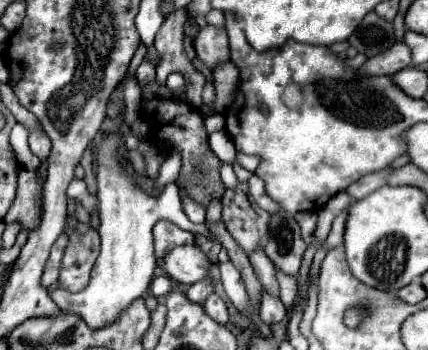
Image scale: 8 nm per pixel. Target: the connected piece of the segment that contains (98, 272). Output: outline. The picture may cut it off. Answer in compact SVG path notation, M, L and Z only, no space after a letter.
M106 138L102 140L98 148L98 216L100 216L100 256L94 262L92 276L88 286L78 292L66 292L66 290L54 290L52 300L58 304L60 310L72 312L82 318L90 328L100 330L104 326L110 326L120 318L120 314L132 304L134 300L142 298L146 290L150 288L150 280L154 278L156 270L156 258L154 258L154 248L152 248L152 226L160 220L168 220L174 216L174 224L190 230L192 234L202 236L206 232L204 224L192 224L186 214L182 212L182 202L180 194L174 184L168 184L160 198L146 194L144 190L138 188L134 178L124 172L122 168L122 142L118 138Z

